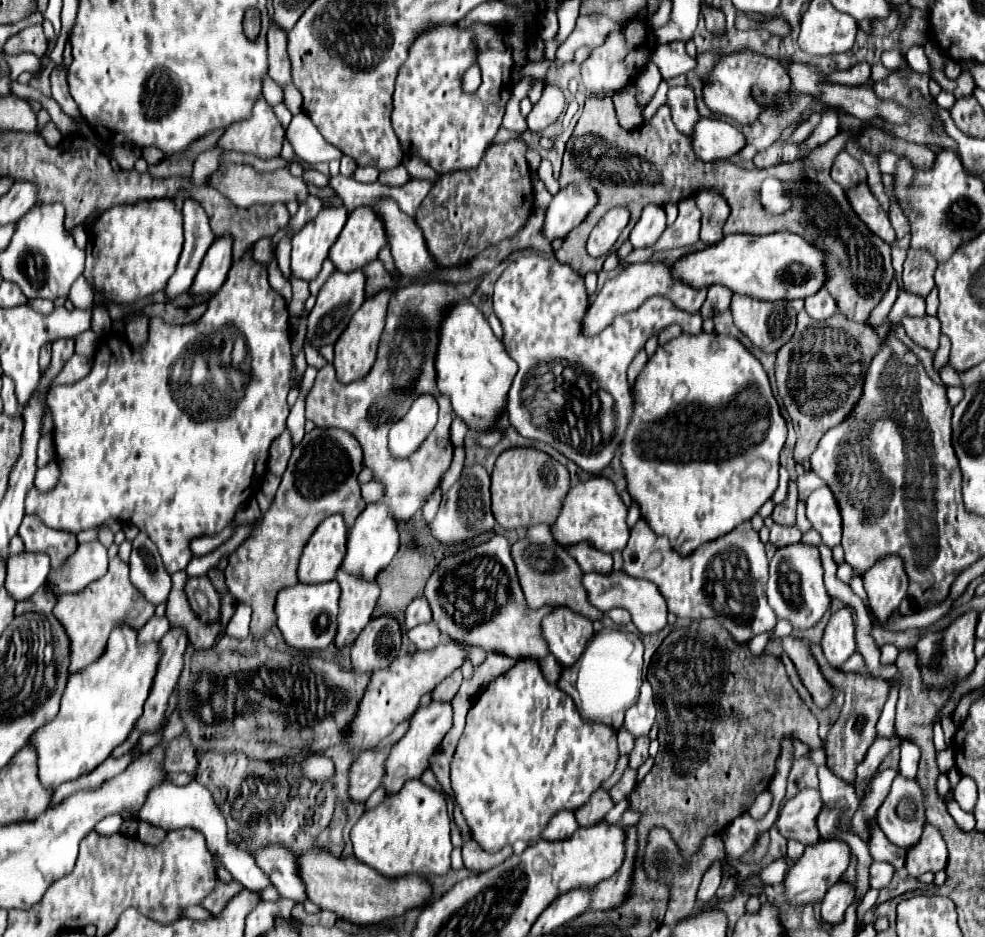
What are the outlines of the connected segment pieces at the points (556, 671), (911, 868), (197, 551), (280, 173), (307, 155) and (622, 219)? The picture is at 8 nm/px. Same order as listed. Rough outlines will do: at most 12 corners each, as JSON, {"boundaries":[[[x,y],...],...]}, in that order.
{"boundaries":[[[553,655],[539,659],[549,683],[557,683],[563,667]],[[925,823],[921,843],[907,851],[907,871],[919,877],[947,863],[937,827]],[[231,525],[219,535],[193,539],[193,555],[207,555],[233,535]],[[223,163],[209,179],[237,207],[305,203],[289,169]],[[305,113],[285,135],[309,165],[341,159]],[[625,207],[611,209],[591,231],[587,251],[609,253],[629,221]]]}

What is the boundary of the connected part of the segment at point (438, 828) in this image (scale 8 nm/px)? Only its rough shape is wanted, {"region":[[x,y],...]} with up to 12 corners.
{"region":[[409,779],[351,829],[355,857],[385,877],[443,875],[443,795]]}

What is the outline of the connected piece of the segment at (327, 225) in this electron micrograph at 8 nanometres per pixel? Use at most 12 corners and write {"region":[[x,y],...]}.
{"region":[[325,207],[293,239],[293,277],[313,281],[347,221]]}

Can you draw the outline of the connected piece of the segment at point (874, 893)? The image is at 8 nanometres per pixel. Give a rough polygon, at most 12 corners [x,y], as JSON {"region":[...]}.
{"region":[[872,888],[865,894],[857,912],[859,918],[876,904],[879,890]]}

